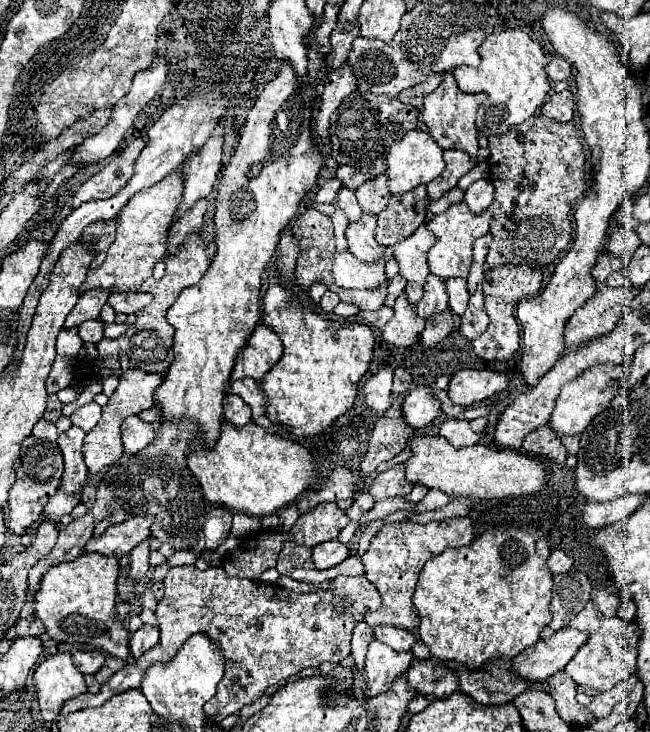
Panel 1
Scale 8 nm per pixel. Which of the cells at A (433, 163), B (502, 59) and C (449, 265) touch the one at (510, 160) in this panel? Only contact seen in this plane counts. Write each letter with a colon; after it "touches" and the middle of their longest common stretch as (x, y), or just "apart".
A: apart
B: touches (515, 125)
C: touches (490, 219)

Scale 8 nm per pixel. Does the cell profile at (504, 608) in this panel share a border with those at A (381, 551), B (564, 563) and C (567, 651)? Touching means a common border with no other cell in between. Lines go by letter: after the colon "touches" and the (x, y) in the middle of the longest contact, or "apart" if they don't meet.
A: touches (421, 573)
B: touches (547, 563)
C: touches (525, 649)

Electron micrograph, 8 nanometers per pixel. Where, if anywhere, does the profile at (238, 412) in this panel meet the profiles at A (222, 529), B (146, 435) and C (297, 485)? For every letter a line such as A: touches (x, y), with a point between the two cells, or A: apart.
A: apart
B: apart
C: touches (236, 426)

